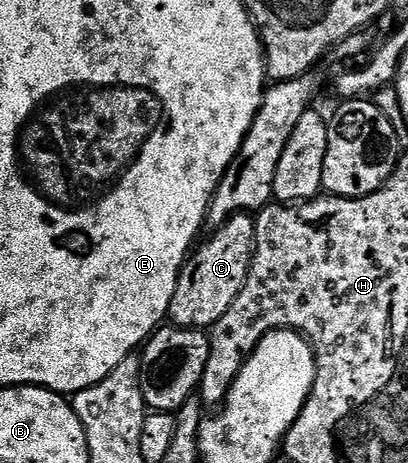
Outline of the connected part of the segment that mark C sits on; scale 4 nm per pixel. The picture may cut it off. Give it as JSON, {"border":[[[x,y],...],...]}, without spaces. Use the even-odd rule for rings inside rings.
{"border":[[[251,214],[235,215],[215,228],[213,239],[201,242],[184,260],[180,276],[170,301],[168,319],[177,327],[210,329],[234,305],[234,297],[242,293],[250,273],[252,254],[256,244],[256,221]]]}

